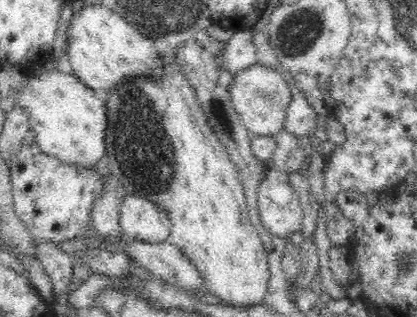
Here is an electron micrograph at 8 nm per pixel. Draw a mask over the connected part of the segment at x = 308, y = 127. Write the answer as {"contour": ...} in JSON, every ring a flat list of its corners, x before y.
{"contour":[[295,88,290,104,286,107,284,130,296,138,306,139,317,134,317,112,307,102,307,98,299,88]]}

